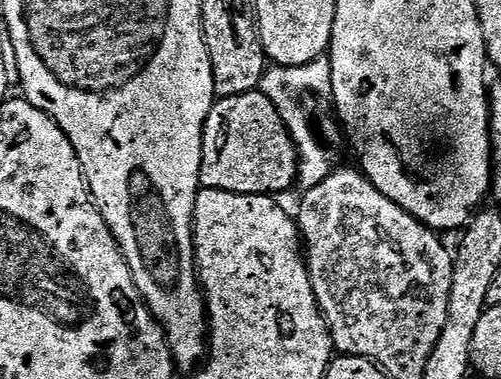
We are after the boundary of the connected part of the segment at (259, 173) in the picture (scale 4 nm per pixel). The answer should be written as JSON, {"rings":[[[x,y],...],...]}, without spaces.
{"rings":[[[259,89],[247,91],[245,95],[217,98],[213,102],[212,111],[204,123],[204,136],[201,141],[201,188],[229,191],[235,195],[272,195],[296,183],[297,162],[296,146],[292,143],[284,122],[280,120],[274,105]]]}

